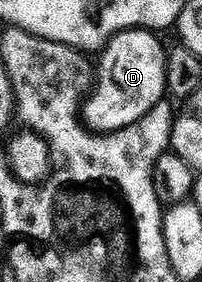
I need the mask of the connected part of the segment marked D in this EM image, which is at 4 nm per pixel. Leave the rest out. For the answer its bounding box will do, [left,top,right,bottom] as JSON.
[82,30,168,132]

